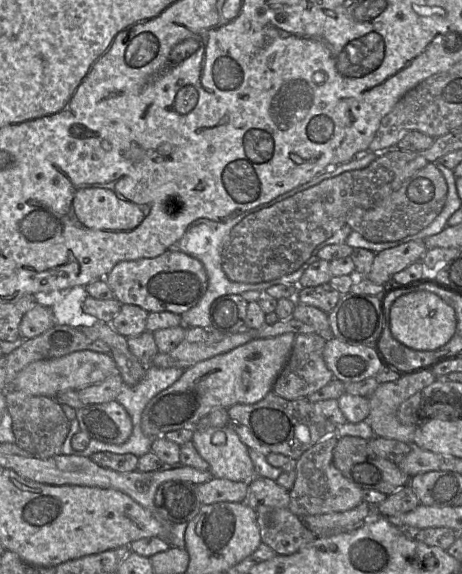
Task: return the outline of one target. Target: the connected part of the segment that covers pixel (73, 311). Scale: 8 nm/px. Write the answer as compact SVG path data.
M74 286L63 290L37 292L33 296L35 303L52 311L54 325L81 327L102 322L82 310L82 303L87 295L85 286Z

